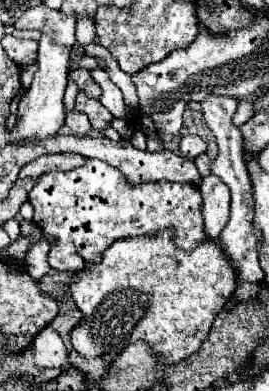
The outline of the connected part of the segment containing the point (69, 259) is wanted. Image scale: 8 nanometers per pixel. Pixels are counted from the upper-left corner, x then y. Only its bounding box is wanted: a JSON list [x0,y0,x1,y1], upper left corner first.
[28,159,204,271]

